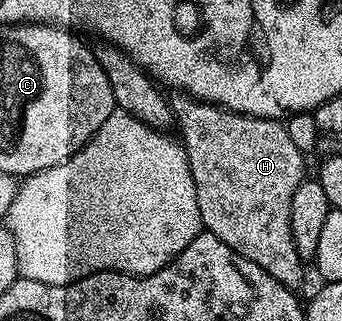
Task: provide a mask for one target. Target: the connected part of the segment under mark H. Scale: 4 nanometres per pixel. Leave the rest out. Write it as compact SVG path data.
M180 92L173 93L170 101L194 176L201 227L218 236L238 256L258 264L287 290L299 291L306 262L294 248L290 204L298 184L306 178L305 151L290 140L287 125L275 118L251 118Z

